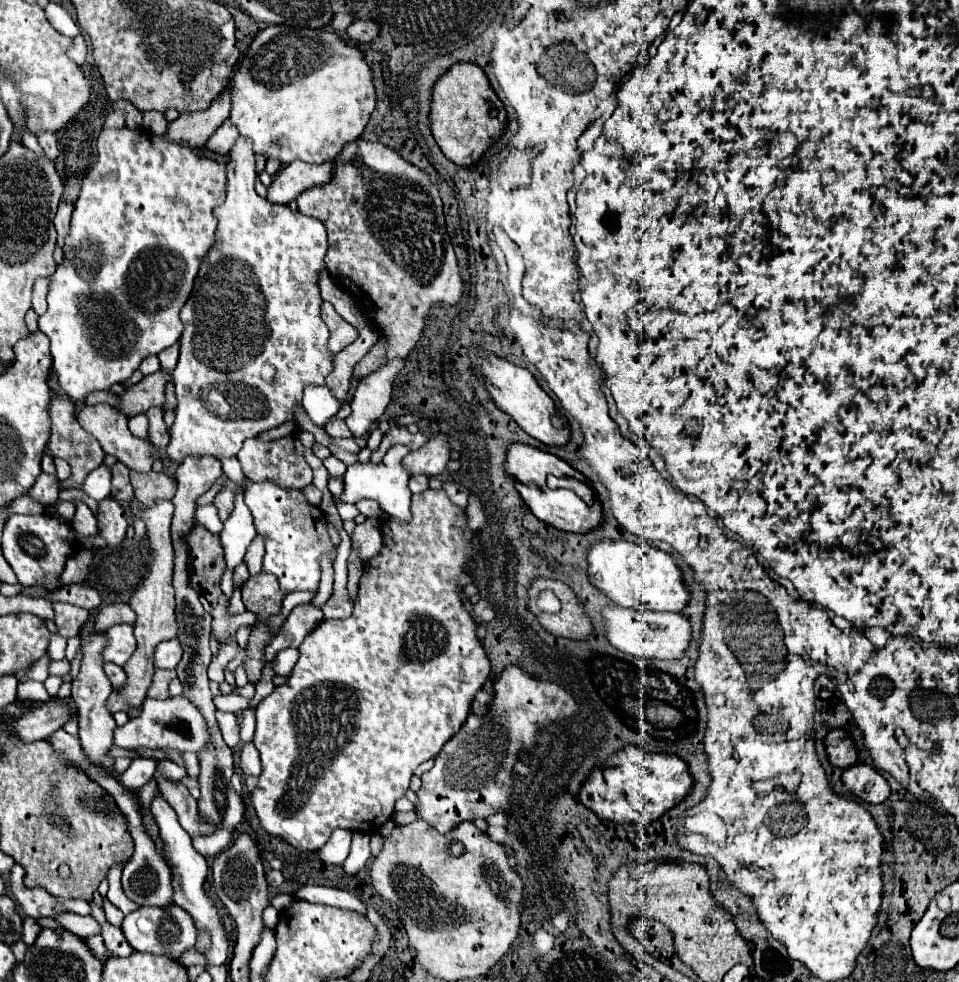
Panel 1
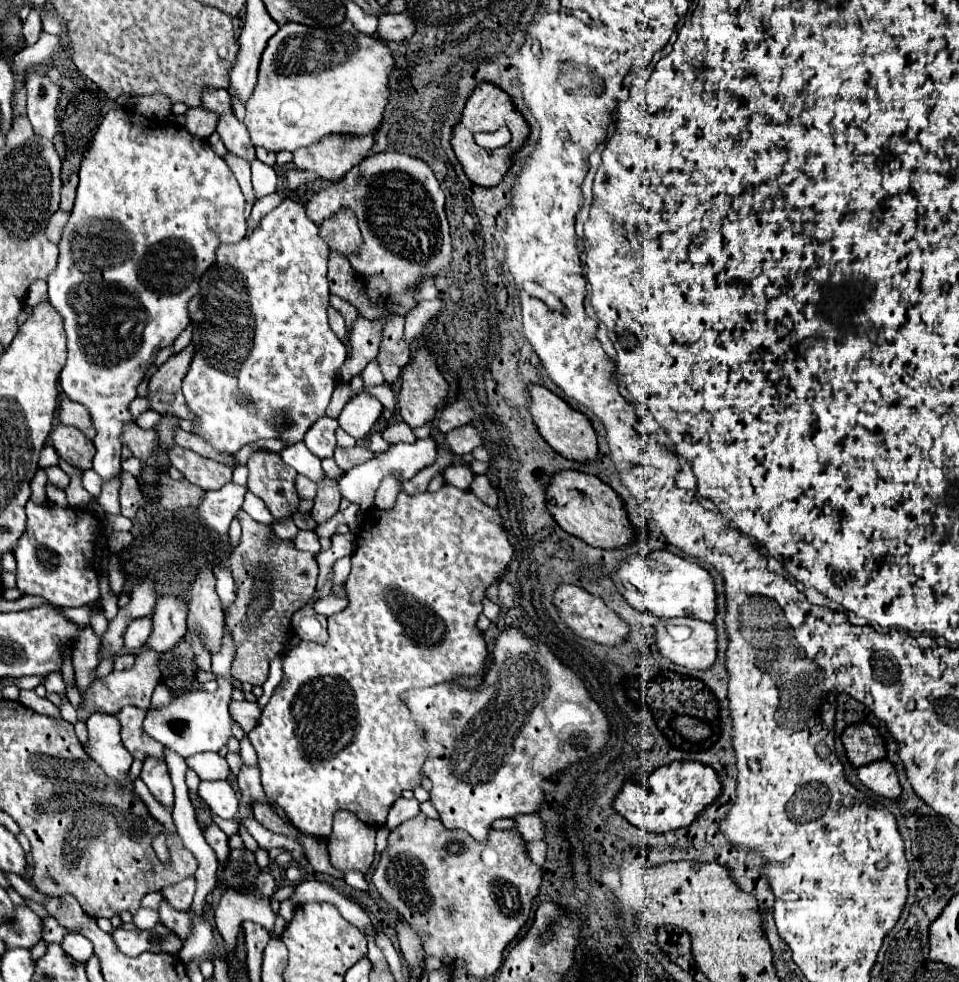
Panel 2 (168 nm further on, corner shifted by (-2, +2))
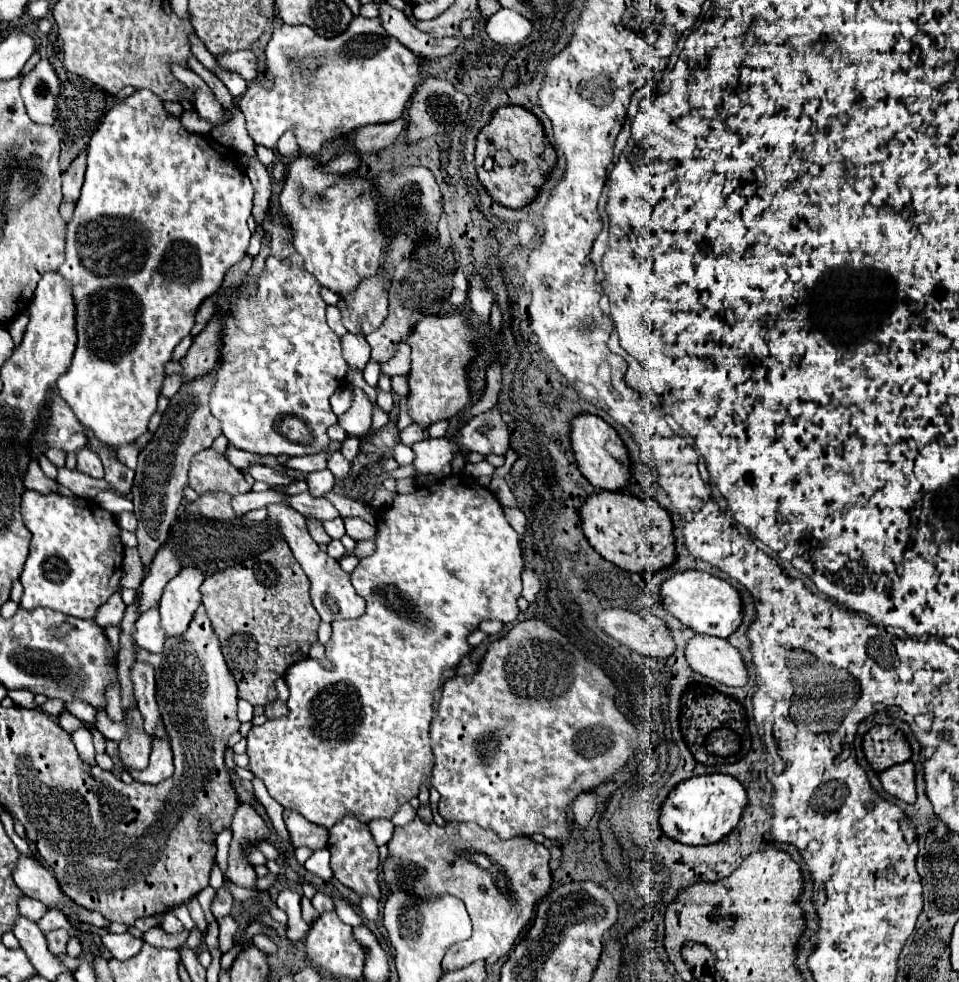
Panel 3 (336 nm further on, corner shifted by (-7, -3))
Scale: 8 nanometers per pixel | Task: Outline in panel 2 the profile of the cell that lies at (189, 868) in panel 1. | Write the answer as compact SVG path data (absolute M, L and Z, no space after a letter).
M145 759L141 779L149 787L151 795L167 809L173 807L173 785L169 779L169 771L165 763L157 763L157 759Z

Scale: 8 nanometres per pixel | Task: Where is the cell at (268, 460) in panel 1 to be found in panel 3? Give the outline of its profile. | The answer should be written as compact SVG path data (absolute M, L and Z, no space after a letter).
M270 504L268 506L268 516L280 524L280 530L294 554L294 558L300 562L302 570L310 578L310 596L316 612L324 622L336 622L344 618L358 618L364 614L364 600L354 592L354 586L350 584L350 574L344 572L338 564L338 560L330 558L328 554L318 550L318 544L312 540L312 536L306 530L306 520L300 512L292 510L288 504Z

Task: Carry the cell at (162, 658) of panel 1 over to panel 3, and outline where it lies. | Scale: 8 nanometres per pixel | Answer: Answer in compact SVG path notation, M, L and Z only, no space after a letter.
M182 568L178 576L174 576L160 598L160 616L166 636L178 636L186 632L194 612L200 602L200 586L204 582L204 574L200 568Z

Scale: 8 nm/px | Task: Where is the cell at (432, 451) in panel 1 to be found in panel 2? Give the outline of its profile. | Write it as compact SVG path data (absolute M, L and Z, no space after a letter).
M463 425L463 427L457 427L453 431L449 431L445 435L445 443L449 445L451 453L455 455L463 455L463 453L471 453L475 447L479 447L483 443L479 431L471 425Z

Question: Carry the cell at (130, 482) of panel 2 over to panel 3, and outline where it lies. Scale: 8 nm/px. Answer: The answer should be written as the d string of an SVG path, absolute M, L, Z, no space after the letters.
M122 512L118 518L116 518L118 526L122 530L128 530L128 532L136 532L136 516L130 514L130 512Z

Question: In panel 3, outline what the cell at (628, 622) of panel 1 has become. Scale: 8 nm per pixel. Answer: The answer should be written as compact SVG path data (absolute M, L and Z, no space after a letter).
M698 634L688 642L686 658L694 672L716 682L736 688L748 684L748 668L744 658L732 644L728 644L728 640Z

